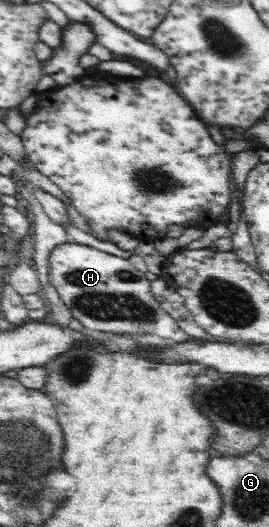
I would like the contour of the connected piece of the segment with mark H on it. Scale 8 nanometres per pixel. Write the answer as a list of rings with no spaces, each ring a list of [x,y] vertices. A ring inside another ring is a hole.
[[[72,242],[58,244],[47,260],[49,279],[60,299],[68,305],[74,318],[94,333],[129,334],[130,336],[160,336],[175,342],[192,339],[180,327],[152,293],[151,281],[130,259],[100,251],[91,246]]]

